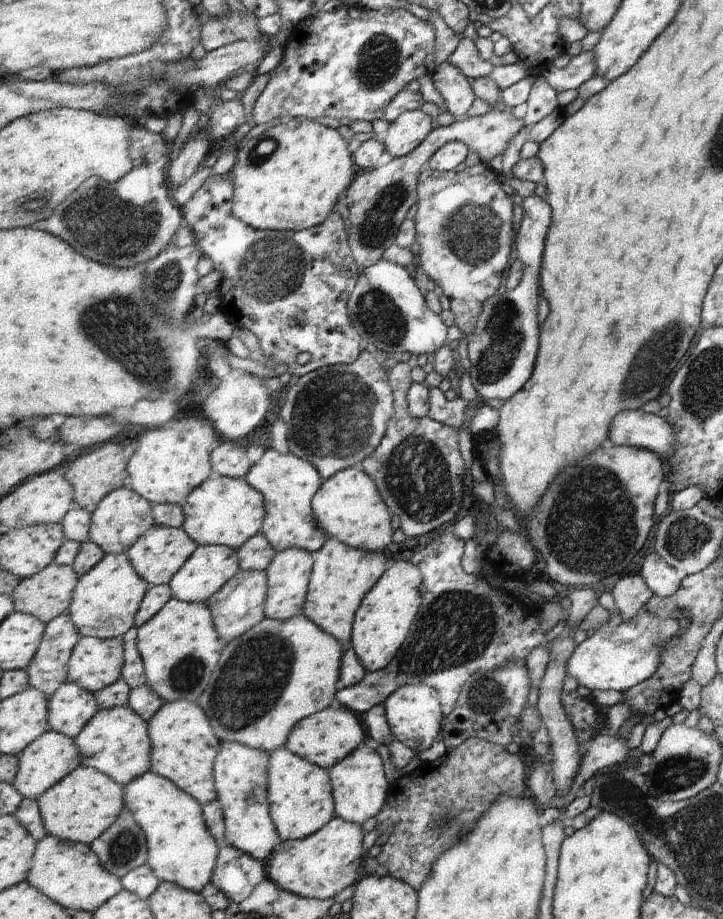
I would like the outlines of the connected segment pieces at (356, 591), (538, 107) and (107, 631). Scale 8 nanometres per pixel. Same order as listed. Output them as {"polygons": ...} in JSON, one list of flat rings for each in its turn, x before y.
{"polygons":[[[329,537,323,548,312,553,316,558,304,604,304,614,327,634,348,646,352,640,354,620,361,603,387,572,387,558,383,551,367,552]],[[540,75,533,85,529,100,526,102,527,111,522,118,525,124,528,127,537,124,545,116,549,116,553,110,561,108,558,96,559,93,551,86,545,75]],[[107,554,91,572,80,576,68,608,82,637,109,640,124,636,136,626,136,616,151,585,137,572,128,554]]]}

